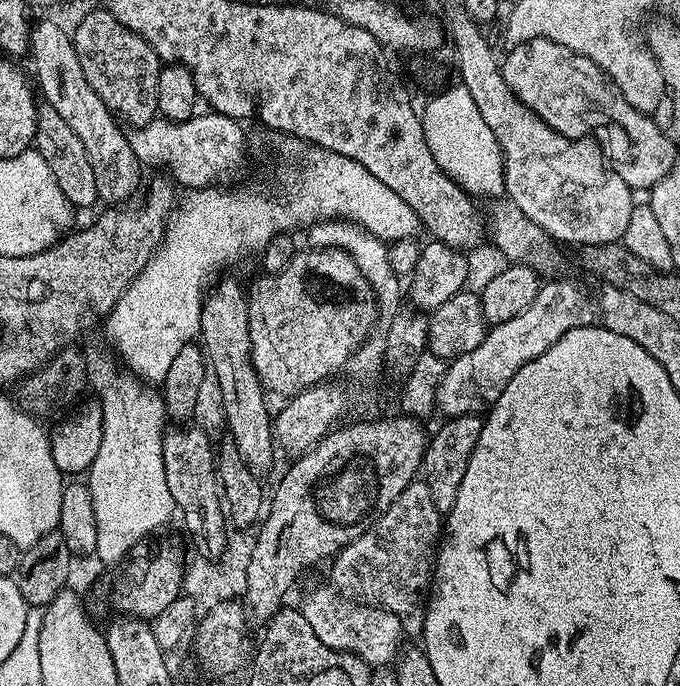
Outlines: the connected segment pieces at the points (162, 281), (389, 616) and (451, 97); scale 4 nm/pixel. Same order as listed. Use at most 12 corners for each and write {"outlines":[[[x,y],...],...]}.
{"outlines":[[[312,146],[291,207],[200,192],[106,320],[160,377],[195,332],[204,276],[338,219],[421,227],[366,166]],[[343,594],[311,597],[318,642],[369,666],[397,659],[394,614]],[[470,90],[422,108],[430,154],[473,197],[503,197],[504,156]]]}

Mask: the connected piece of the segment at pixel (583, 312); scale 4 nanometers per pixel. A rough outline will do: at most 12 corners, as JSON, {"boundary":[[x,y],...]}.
{"boundary":[[574,281],[491,325],[447,365],[435,407],[487,413],[526,362],[598,312]]}

